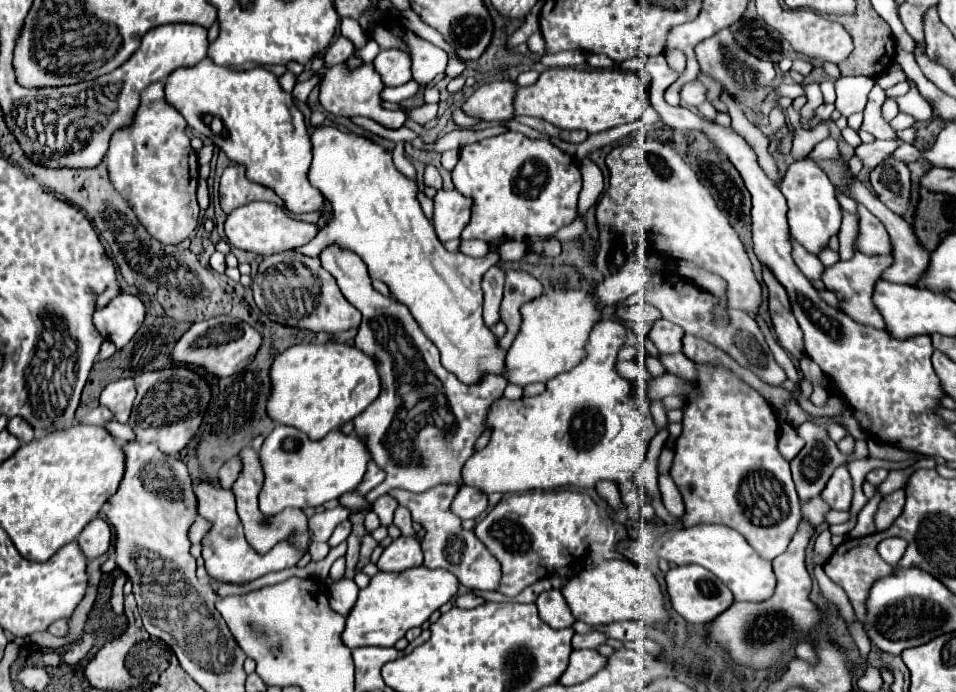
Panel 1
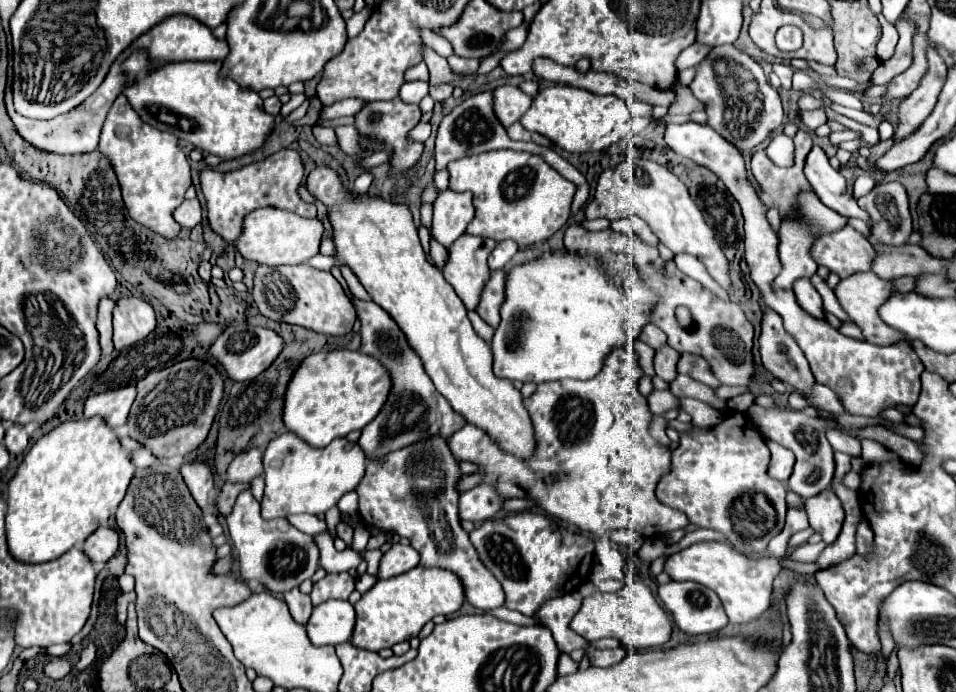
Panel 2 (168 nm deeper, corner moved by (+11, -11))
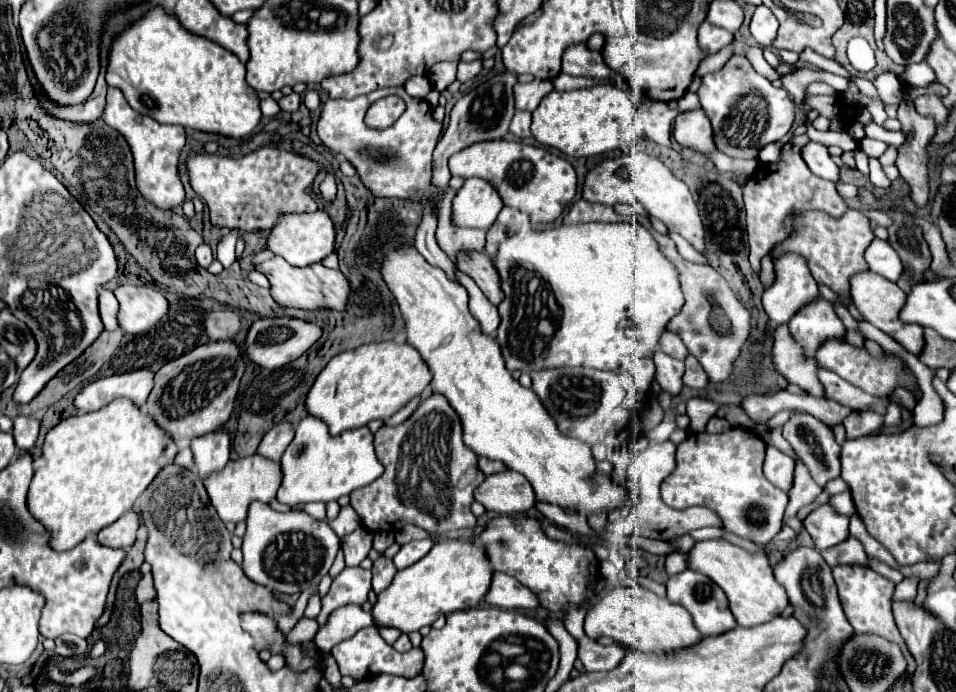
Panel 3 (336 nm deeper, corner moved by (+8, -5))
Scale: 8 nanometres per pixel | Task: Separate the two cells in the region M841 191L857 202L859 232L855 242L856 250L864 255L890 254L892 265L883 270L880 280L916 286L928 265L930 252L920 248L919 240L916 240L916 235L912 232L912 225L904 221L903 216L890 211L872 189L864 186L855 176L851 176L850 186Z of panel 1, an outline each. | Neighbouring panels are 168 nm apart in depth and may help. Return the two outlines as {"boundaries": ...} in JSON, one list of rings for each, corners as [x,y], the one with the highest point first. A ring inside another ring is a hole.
{"boundaries":[[[[851,176],[850,186],[843,188],[841,191],[845,196],[851,197],[855,202],[865,205],[869,212],[883,223],[887,234],[890,235],[892,265],[889,265],[883,270],[880,280],[916,286],[916,283],[928,265],[930,252],[920,248],[919,240],[916,240],[916,235],[912,232],[912,225],[904,221],[903,216],[896,215],[896,213],[890,211],[885,204],[879,201],[879,198],[877,198],[872,189],[864,186],[855,176]]],[[[857,202],[858,238],[855,248],[864,255],[891,254],[890,235],[887,234],[883,223],[869,212],[865,205]]]]}

